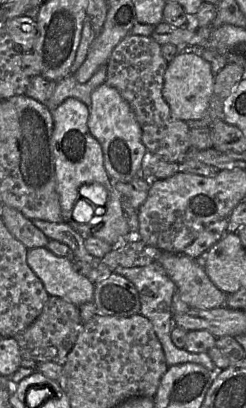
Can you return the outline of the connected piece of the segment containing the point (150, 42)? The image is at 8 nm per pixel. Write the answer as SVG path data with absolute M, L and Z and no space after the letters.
M129 34L113 49L106 66L106 83L115 88L130 105L141 127L142 141L147 151L165 161L180 162L191 149L191 128L185 121L174 119L171 116L169 105L163 97L164 74L168 62L161 53L161 45L151 36Z

